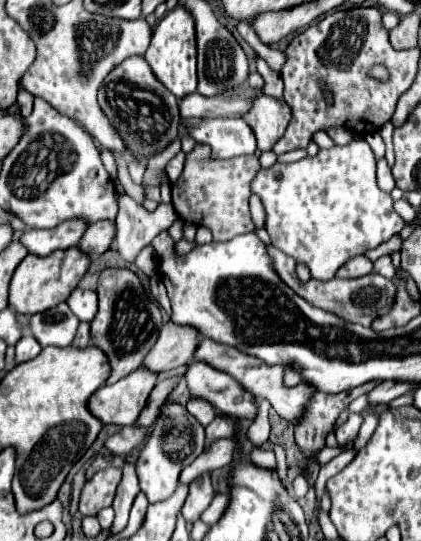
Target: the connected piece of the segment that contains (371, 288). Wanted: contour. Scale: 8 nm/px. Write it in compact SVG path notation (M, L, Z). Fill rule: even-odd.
M267 245L267 253L271 257L271 263L273 263L273 269L275 273L281 277L281 281L285 281L287 287L291 287L299 297L303 297L305 301L309 301L311 305L319 307L319 309L325 309L349 323L359 323L359 325L371 325L371 321L389 311L391 309L391 303L393 303L393 295L395 295L395 285L391 279L385 279L377 273L369 273L365 277L359 277L359 279L331 279L331 281L299 281L297 275L295 275L295 261L289 259L289 255L281 253L279 249L275 249L273 245Z

